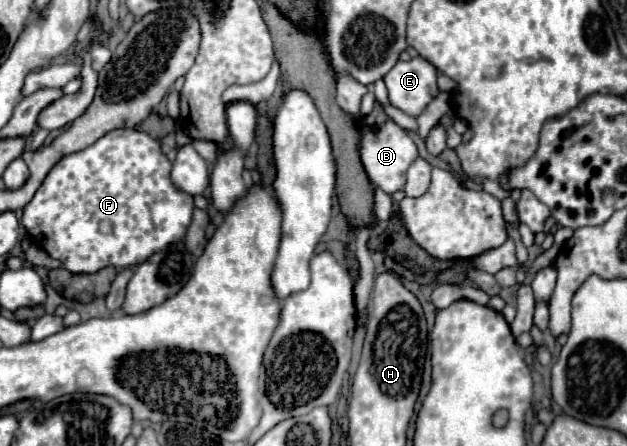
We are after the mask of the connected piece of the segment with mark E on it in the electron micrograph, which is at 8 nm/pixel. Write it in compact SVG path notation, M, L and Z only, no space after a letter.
M424 57L398 61L384 77L392 105L412 117L418 117L438 95L436 73L438 71Z

